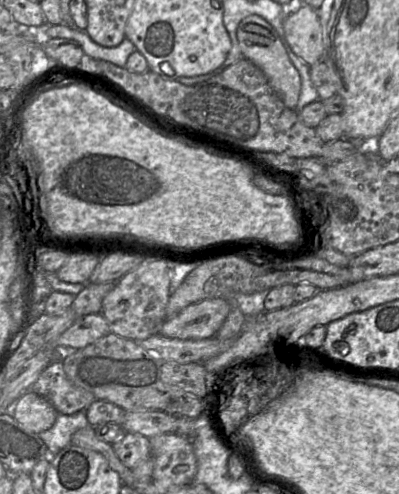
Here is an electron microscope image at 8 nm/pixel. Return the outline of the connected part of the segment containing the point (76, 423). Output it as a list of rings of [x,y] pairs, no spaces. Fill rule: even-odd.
[[[85,410],[78,411],[71,415],[58,413],[53,426],[38,435],[48,447],[50,456],[55,456],[63,448],[72,444],[71,438],[77,430],[88,425]]]

